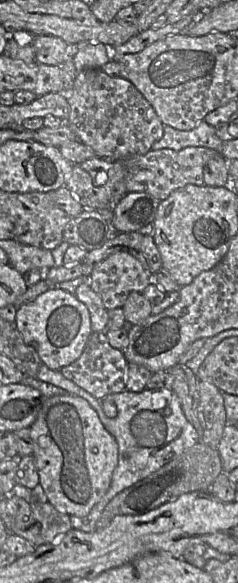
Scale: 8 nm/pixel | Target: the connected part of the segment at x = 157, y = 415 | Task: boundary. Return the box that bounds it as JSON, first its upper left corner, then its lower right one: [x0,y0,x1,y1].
[36,364,200,531]

